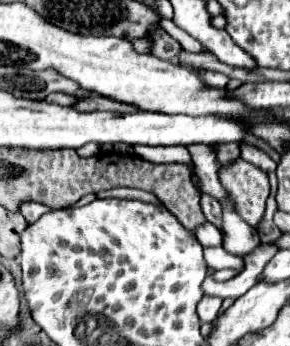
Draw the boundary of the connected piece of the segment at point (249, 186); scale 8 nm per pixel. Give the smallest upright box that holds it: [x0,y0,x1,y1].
[219,158,269,228]

